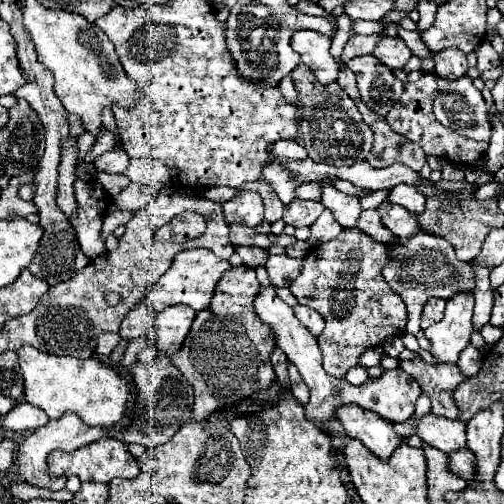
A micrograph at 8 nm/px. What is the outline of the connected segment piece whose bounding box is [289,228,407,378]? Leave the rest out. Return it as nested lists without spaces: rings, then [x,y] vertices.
[[[345,228],[337,238],[309,250],[301,274],[289,286],[299,304],[317,310],[325,318],[325,328],[317,340],[323,352],[323,368],[329,376],[343,378],[359,364],[367,348],[375,348],[387,338],[403,334],[407,308],[381,274],[391,258],[393,254],[387,244],[373,240],[357,228]]]

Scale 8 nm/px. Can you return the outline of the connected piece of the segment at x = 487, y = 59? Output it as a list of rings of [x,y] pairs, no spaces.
[[[485,40],[477,50],[475,50],[475,54],[477,54],[477,68],[481,70],[481,72],[485,72],[485,70],[491,70],[491,68],[495,68],[495,66],[499,66],[501,64],[501,58],[499,58],[499,54],[493,50],[493,46]]]

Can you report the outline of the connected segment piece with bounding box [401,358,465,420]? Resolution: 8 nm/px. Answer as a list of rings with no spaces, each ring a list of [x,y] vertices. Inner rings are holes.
[[[401,360],[401,368],[419,380],[421,388],[431,396],[435,416],[457,418],[459,408],[453,402],[455,388],[465,380],[457,364],[427,364],[425,360]]]

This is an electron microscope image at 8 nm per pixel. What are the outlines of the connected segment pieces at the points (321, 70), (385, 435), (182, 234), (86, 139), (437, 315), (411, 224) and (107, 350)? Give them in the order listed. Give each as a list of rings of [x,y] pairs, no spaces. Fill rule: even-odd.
[[[301,30],[293,34],[293,50],[301,54],[303,64],[311,68],[311,72],[321,84],[337,82],[337,74],[341,70],[339,62],[329,52],[329,46],[331,38],[325,34],[311,30]]]
[[[341,406],[337,410],[337,418],[341,420],[345,434],[361,440],[383,462],[387,462],[389,456],[405,442],[395,432],[393,422],[361,406]]]
[[[183,212],[175,216],[171,222],[165,226],[157,228],[155,240],[157,242],[185,242],[189,238],[197,238],[205,232],[207,222],[201,214],[197,212]]]
[[[85,132],[85,134],[83,134],[83,136],[77,140],[79,151],[76,167],[84,162],[85,154],[87,154],[87,150],[93,146],[93,142],[95,142],[95,138],[93,138],[93,134],[91,134],[91,132]]]
[[[429,298],[425,308],[423,308],[423,318],[421,318],[421,330],[429,328],[431,324],[435,324],[437,320],[441,320],[445,310],[445,300],[443,298]]]
[[[383,202],[379,206],[381,214],[383,214],[383,224],[397,236],[397,238],[411,238],[419,232],[425,232],[419,224],[419,214],[415,212],[407,212],[401,206]]]
[[[103,332],[99,338],[97,338],[97,354],[103,354],[103,356],[109,356],[113,352],[113,348],[119,344],[121,336],[115,334],[115,332]]]

